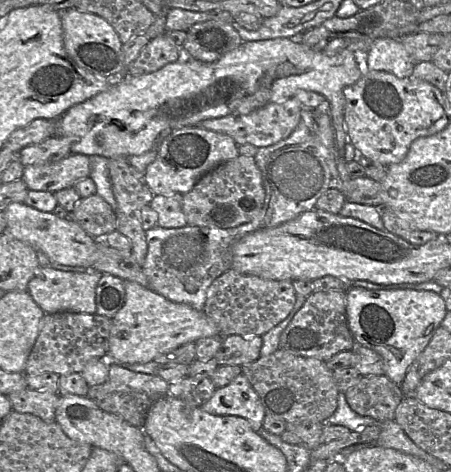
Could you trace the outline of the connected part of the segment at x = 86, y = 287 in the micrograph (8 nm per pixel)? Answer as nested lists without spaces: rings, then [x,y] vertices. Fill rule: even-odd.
[[[39,267],[28,283],[27,292],[47,314],[73,312],[95,314],[95,289],[103,273],[91,269],[86,273],[65,272],[48,267]]]

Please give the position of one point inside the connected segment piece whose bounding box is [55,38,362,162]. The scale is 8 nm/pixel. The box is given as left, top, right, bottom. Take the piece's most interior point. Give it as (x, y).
(124, 120)

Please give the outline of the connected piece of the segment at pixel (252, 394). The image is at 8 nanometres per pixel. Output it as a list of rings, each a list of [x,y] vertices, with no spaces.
[[[243,374],[236,376],[228,385],[216,388],[211,398],[200,407],[213,415],[245,418],[255,432],[262,428],[266,416],[257,392]]]

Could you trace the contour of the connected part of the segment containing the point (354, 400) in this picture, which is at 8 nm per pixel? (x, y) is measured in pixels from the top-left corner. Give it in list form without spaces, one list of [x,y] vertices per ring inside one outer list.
[[[385,374],[362,376],[356,385],[345,392],[345,397],[354,412],[373,418],[377,422],[394,420],[395,411],[404,399],[400,386],[391,381]]]

